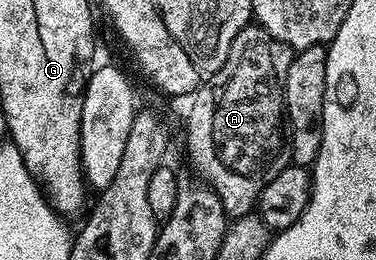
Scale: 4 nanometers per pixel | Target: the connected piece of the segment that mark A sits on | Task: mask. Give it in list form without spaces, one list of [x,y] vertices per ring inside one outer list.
[[[249,24],[239,33],[237,40],[233,40],[233,44],[229,48],[229,56],[227,57],[226,64],[216,74],[210,75],[190,99],[190,102],[192,102],[191,111],[187,114],[187,148],[191,152],[191,158],[197,166],[195,168],[198,170],[198,173],[206,181],[214,185],[228,219],[244,218],[246,214],[252,213],[256,209],[259,194],[265,188],[265,184],[269,184],[269,180],[273,180],[273,176],[277,176],[277,172],[281,172],[285,167],[292,165],[289,134],[285,129],[285,107],[283,105],[285,76],[289,72],[289,64],[291,63],[292,57],[293,51],[291,47],[286,46],[284,42],[278,42],[276,38],[268,38],[266,30],[260,28],[258,25]]]

